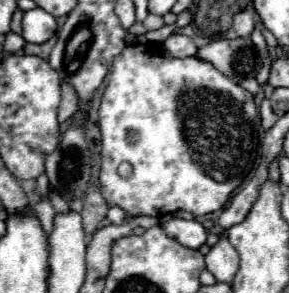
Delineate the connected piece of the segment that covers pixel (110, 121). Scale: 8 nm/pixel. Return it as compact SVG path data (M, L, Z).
M129 45L123 49L119 57L113 59L113 67L109 73L109 81L101 99L99 107L99 129L103 137L103 149L101 149L101 193L107 201L107 205L117 205L125 211L127 217L135 215L151 215L151 217L161 217L167 213L175 213L179 209L189 211L193 215L207 215L213 211L219 211L225 201L229 199L231 191L241 185L241 181L247 177L251 171L255 157L257 157L257 147L259 147L259 133L255 131L255 103L253 95L233 83L229 77L225 77L221 71L217 71L211 63L199 59L199 57L185 57L177 59L171 57L163 49L153 49L157 45Z

